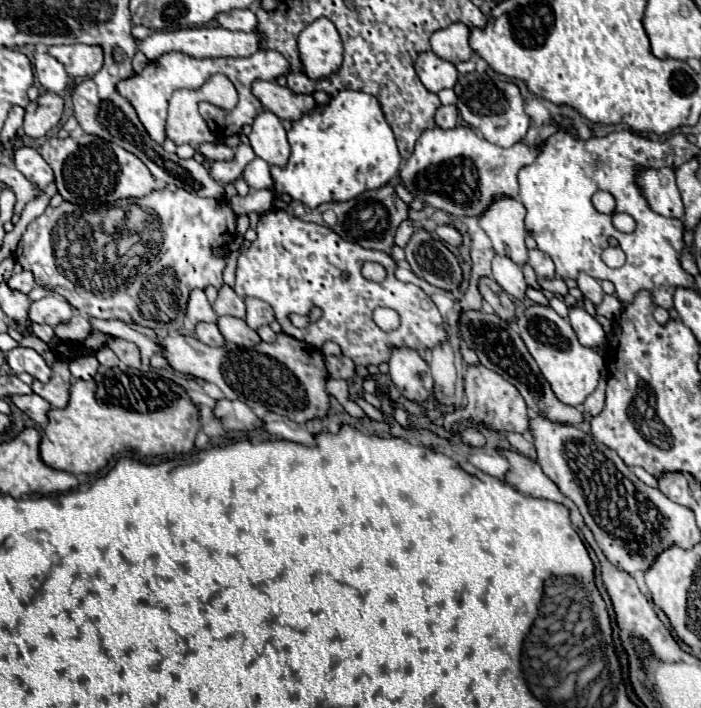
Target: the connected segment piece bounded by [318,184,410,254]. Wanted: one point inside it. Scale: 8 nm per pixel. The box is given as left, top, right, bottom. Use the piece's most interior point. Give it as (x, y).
(371, 219)

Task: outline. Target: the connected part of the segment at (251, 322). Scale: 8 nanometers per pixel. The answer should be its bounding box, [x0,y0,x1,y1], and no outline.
[244,296,274,330]

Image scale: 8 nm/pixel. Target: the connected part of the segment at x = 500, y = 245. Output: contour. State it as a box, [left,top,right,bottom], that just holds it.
[478,196,528,264]

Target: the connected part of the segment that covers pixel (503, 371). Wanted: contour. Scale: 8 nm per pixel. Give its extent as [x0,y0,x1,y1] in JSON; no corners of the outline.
[458,310,582,424]

